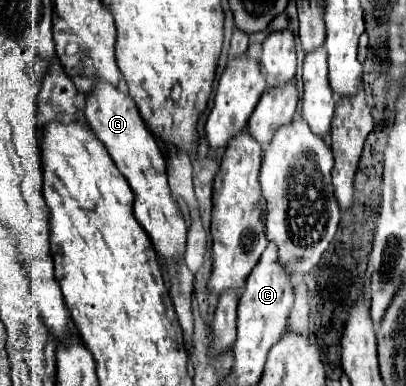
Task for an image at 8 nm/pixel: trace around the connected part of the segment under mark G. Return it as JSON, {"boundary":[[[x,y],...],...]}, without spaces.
{"boundary":[[[98,87],[94,95],[86,95],[86,109],[84,109],[86,121],[94,135],[102,141],[108,155],[120,169],[120,173],[126,177],[134,191],[134,211],[140,225],[150,235],[158,255],[164,263],[178,261],[184,257],[186,249],[186,223],[180,215],[178,205],[174,203],[168,187],[168,175],[166,175],[166,159],[154,139],[154,135],[146,129],[136,103],[118,87]]]}

